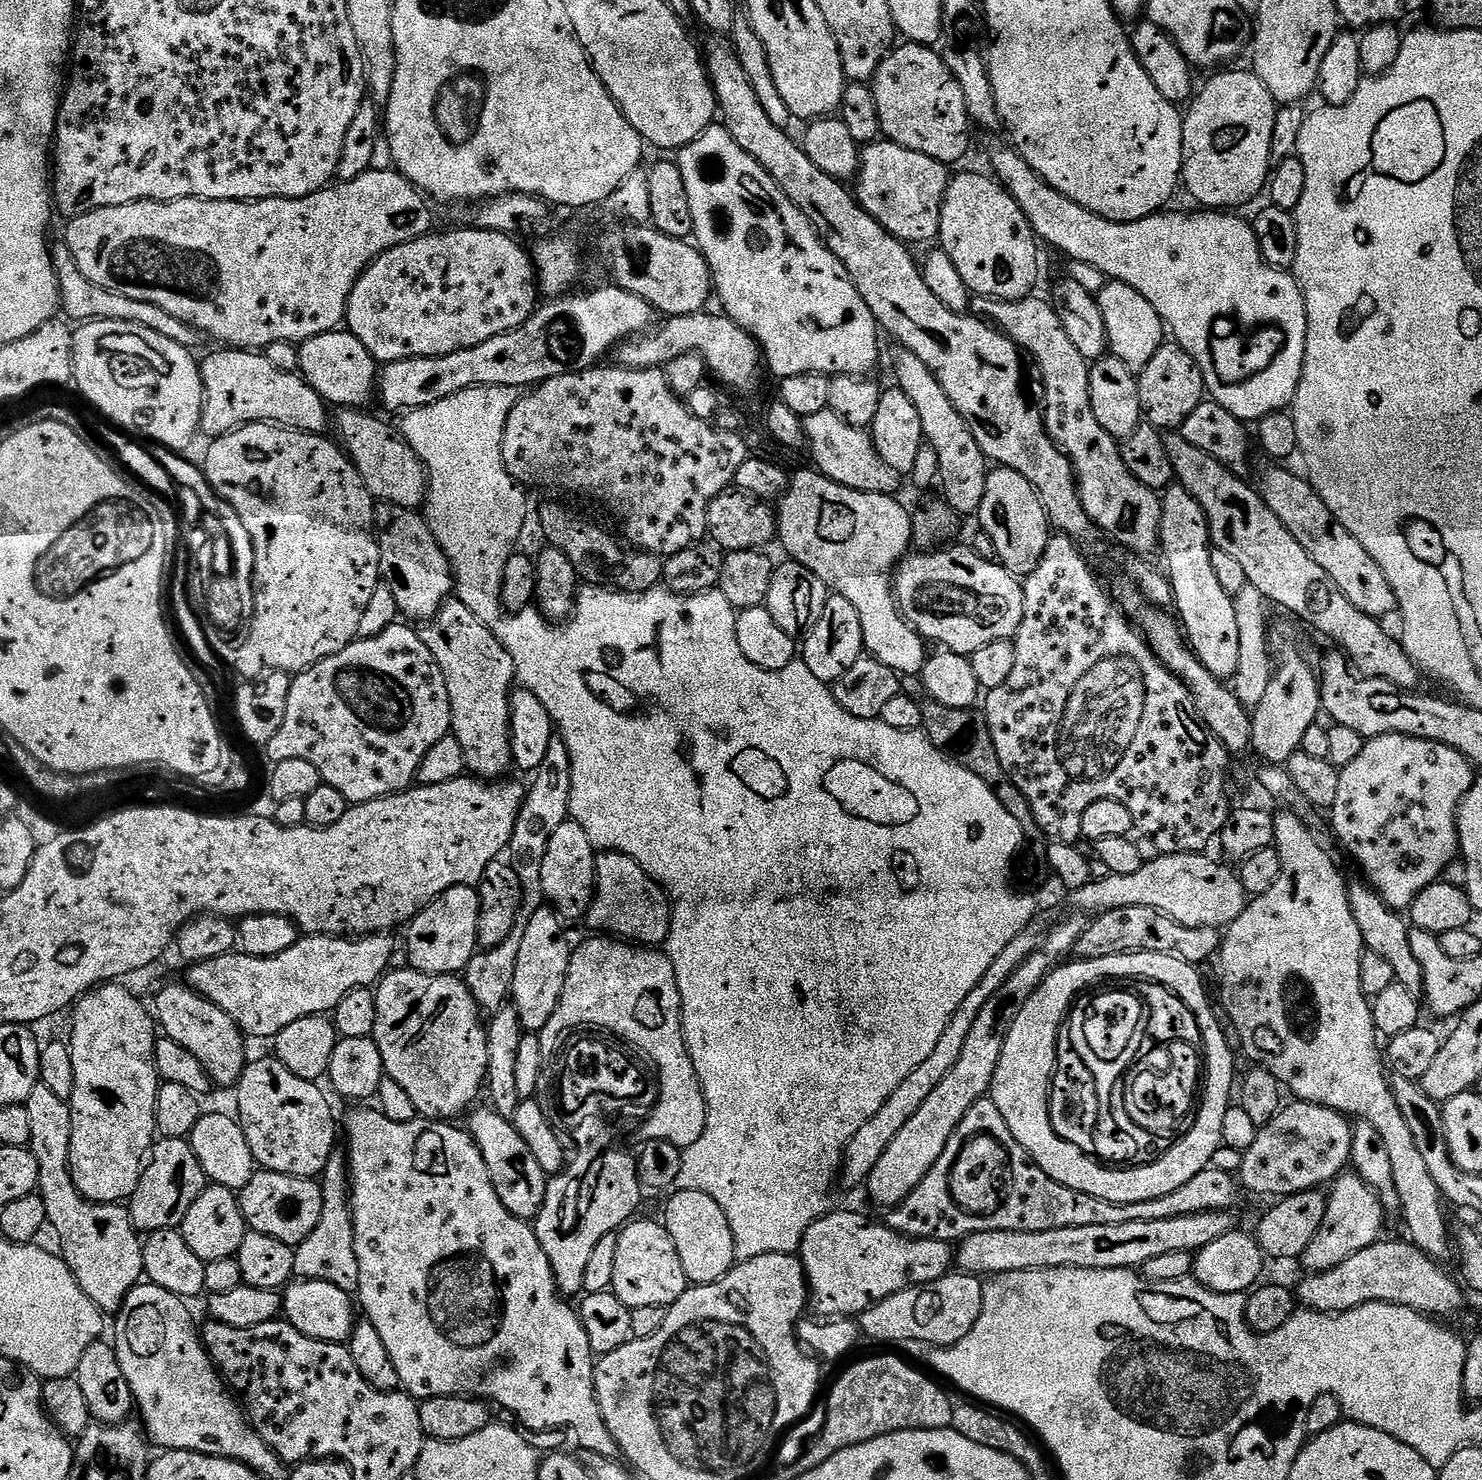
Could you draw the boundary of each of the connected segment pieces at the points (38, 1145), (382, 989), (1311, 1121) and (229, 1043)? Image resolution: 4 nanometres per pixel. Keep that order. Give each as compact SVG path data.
M42 1083L36 1084L30 1090L30 1098L26 1105L30 1114L30 1150L38 1162L38 1194L46 1206L48 1224L56 1231L60 1239L59 1255L64 1257L66 1266L74 1274L78 1286L100 1308L101 1313L115 1314L119 1312L122 1302L130 1289L141 1283L144 1276L144 1250L141 1233L132 1224L131 1211L123 1203L96 1204L87 1200L76 1189L72 1175L68 1173L68 1159L70 1158L70 1126L72 1125L72 1110L69 1101L57 1098L51 1090L46 1090Z
M411 966L403 967L381 976L374 988L376 1025L372 1036L382 1054L384 1075L404 1091L405 1098L420 1111L417 1113L421 1117L452 1122L457 1119L455 1116L463 1117L477 1103L475 1100L482 1096L488 1078L486 1020L480 1017L482 1009L459 975L431 976Z
M1285 1103L1278 1115L1257 1131L1254 1146L1243 1152L1239 1183L1260 1196L1283 1198L1319 1189L1345 1171L1352 1159L1349 1117L1321 1104L1291 1103Z
M187 983L168 984L156 996L154 1019L159 1031L167 1039L178 1042L178 1046L186 1046L194 1058L208 1071L208 1079L213 1085L228 1084L234 1086L244 1073L246 1057L244 1057L245 1037L240 1028L218 1006L214 1006L204 996L199 996Z

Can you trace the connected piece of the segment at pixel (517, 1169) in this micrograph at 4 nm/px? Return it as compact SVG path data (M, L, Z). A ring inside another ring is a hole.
M490 1106L479 1108L467 1117L469 1120L466 1128L486 1162L486 1170L490 1170L490 1182L494 1182L494 1190L502 1206L506 1206L510 1214L520 1220L535 1221L546 1198L549 1173L544 1172L542 1166L538 1166L538 1158L530 1154L530 1146L522 1142L522 1134L518 1134L516 1125L511 1120L502 1118Z

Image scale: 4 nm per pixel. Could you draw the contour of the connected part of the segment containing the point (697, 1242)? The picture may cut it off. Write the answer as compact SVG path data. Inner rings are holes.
M679 1190L672 1194L664 1208L662 1223L678 1250L689 1285L709 1284L722 1279L737 1263L734 1234L730 1230L730 1222L726 1222L726 1214L722 1214L722 1206L718 1206L710 1194Z

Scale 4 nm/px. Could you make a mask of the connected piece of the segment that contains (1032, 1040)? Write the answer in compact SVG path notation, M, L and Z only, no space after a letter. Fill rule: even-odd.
M1127 952L1126 954L1114 954L1113 956L1107 956L1106 958L1094 958L1093 960L1081 960L1079 958L1073 959L1073 964L1069 962L1061 963L1059 966L1053 968L1052 973L1041 982L1036 992L1026 1002L1026 1006L1020 1008L1020 1012L1014 1018L1014 1022L1010 1026L1010 1030L1006 1034L1004 1039L1004 1045L1002 1046L1002 1058L998 1058L998 1070L994 1074L992 1079L992 1086L990 1089L990 1099L998 1106L998 1110L1002 1114L1002 1118L1006 1118L1006 1126L1010 1130L1010 1134L1014 1134L1016 1141L1022 1146L1022 1150L1026 1150L1026 1154L1038 1165L1044 1173L1050 1178L1054 1178L1054 1182L1058 1182L1062 1186L1066 1186L1070 1190L1082 1190L1082 1194L1094 1194L1094 1198L1106 1198L1106 1202L1118 1202L1119 1204L1129 1204L1130 1202L1150 1202L1150 1198L1162 1198L1166 1194L1174 1194L1174 1190L1179 1190L1181 1186L1186 1186L1186 1182L1190 1182L1190 1178L1194 1178L1194 1174L1199 1172L1205 1172L1211 1165L1214 1154L1224 1143L1222 1138L1222 1121L1226 1118L1226 1110L1233 1103L1234 1100L1234 1085L1238 1080L1238 1072L1236 1076L1236 1056L1232 1053L1232 1044L1228 1041L1228 1036L1224 1033L1224 1028L1220 1025L1220 1020L1216 1017L1216 1012L1212 1009L1212 1004L1208 1001L1208 992L1204 989L1204 980L1200 977L1201 969L1195 964L1187 964L1182 962L1178 958L1174 958L1170 954L1154 954L1153 952ZM1144 982L1156 982L1156 984L1162 984L1166 992L1170 992L1174 996L1174 1000L1188 1001L1188 1004L1192 1004L1192 1008L1196 1012L1196 1016L1200 1016L1200 1028L1204 1028L1204 1040L1208 1040L1208 1048L1194 1048L1192 1044L1136 1044L1132 1042L1130 1044L1130 1054L1128 1054L1128 1038L1136 1038L1136 1032L1144 1032L1142 1028L1146 1028L1144 1024L1158 1024L1160 1020L1160 1004L1144 1004ZM1076 988L1080 988L1080 996L1076 996L1076 1000L1080 1000L1080 1004L1074 1005L1076 1007L1076 1016L1072 1016L1072 1032L1068 1032L1068 1040L1064 1040L1064 1052L1068 1052L1068 1044L1072 1044L1072 1052L1076 1052L1076 1060L1084 1060L1084 1064L1088 1064L1088 1068L1096 1068L1096 1066L1122 1066L1122 1074L1124 1076L1132 1076L1132 1074L1148 1074L1148 1068L1154 1068L1154 1064L1176 1064L1174 1070L1180 1070L1180 1072L1156 1072L1158 1078L1160 1074L1180 1074L1180 1076L1166 1076L1162 1080L1154 1080L1154 1082L1110 1082L1110 1088L1100 1088L1096 1086L1090 1094L1090 1100L1095 1106L1098 1106L1102 1110L1102 1100L1104 1096L1108 1096L1106 1100L1106 1116L1108 1116L1108 1124L1114 1126L1114 1130L1122 1130L1122 1132L1130 1132L1130 1136L1134 1136L1136 1132L1136 1138L1132 1140L1138 1140L1138 1150L1148 1150L1146 1142L1150 1146L1154 1146L1154 1150L1158 1154L1164 1156L1164 1160L1160 1160L1160 1164L1155 1164L1152 1168L1140 1168L1140 1172L1104 1172L1101 1168L1096 1168L1096 1164L1092 1164L1092 1160L1084 1160L1084 1156L1080 1156L1080 1152L1076 1152L1076 1148L1071 1148L1070 1142L1061 1142L1056 1140L1056 1125L1050 1122L1050 1114L1046 1114L1046 1102L1050 1098L1050 1085L1053 1083L1054 1077L1054 1054L1056 1053L1056 1047L1054 1046L1054 1038L1058 1031L1058 1022L1060 1021L1061 1013L1064 1008L1068 1006L1068 996L1072 996L1072 992L1076 992ZM1154 1132L1162 1132L1158 1134L1158 1138L1172 1138L1168 1140L1164 1146L1158 1148L1156 1140L1154 1138ZM1182 1134L1188 1134L1188 1140L1184 1140L1184 1144L1179 1144Z

